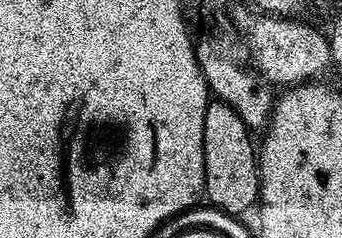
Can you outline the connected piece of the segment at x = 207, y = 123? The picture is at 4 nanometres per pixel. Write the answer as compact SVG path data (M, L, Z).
M212 101L204 113L204 199L225 215L242 217L258 203L258 156L256 143L250 140L251 128L244 125L232 105Z

